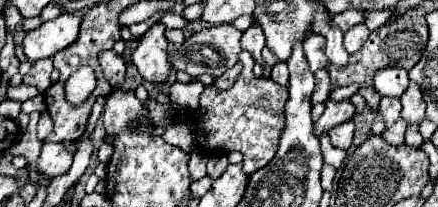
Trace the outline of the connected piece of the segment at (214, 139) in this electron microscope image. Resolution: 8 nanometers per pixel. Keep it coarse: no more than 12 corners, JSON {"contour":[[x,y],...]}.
{"contour":[[252,75],[228,91],[206,87],[196,137],[240,151],[246,175],[262,169],[284,129],[288,87]]}

